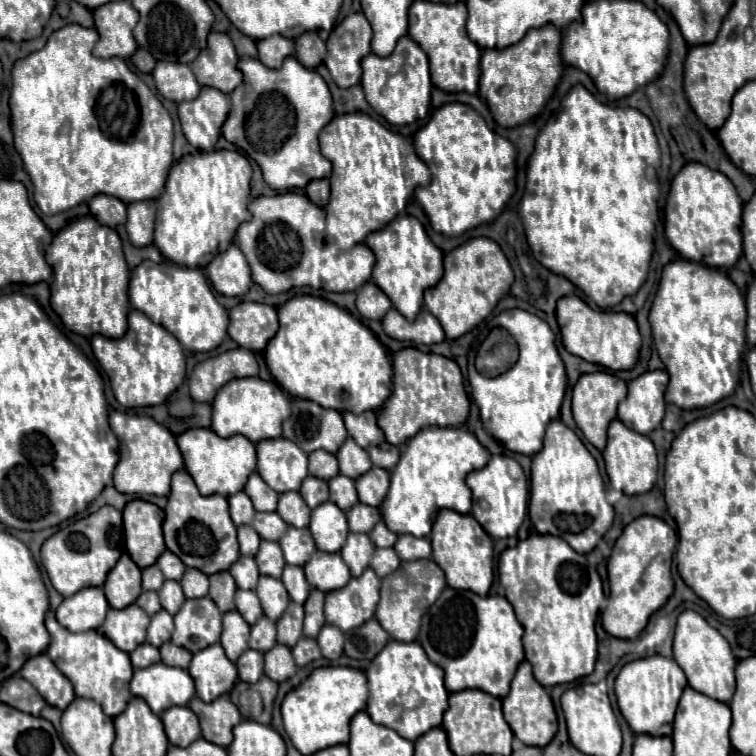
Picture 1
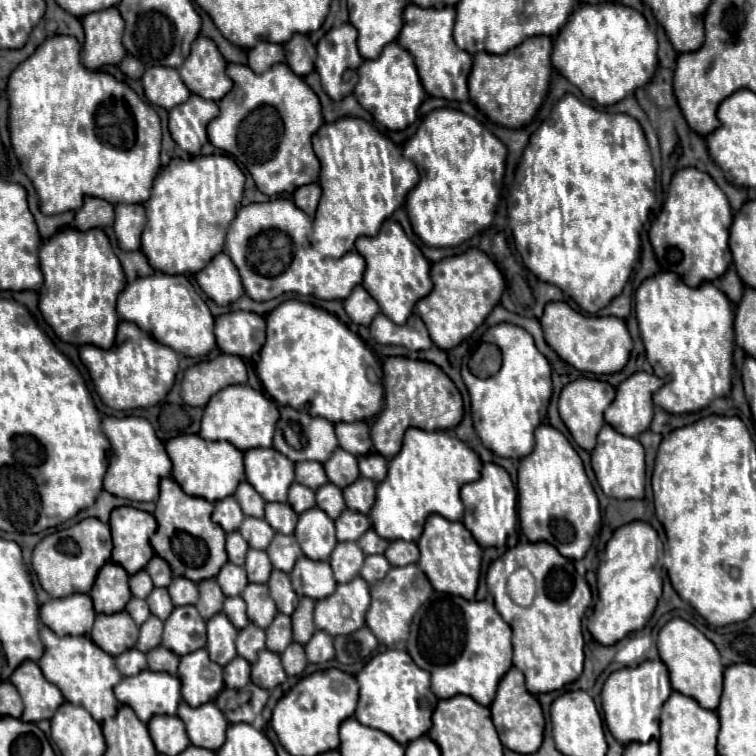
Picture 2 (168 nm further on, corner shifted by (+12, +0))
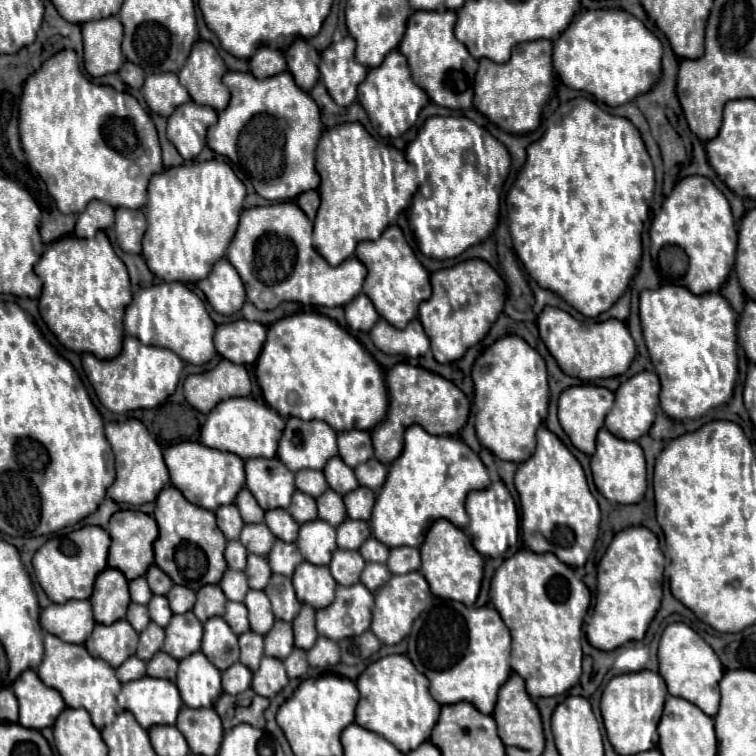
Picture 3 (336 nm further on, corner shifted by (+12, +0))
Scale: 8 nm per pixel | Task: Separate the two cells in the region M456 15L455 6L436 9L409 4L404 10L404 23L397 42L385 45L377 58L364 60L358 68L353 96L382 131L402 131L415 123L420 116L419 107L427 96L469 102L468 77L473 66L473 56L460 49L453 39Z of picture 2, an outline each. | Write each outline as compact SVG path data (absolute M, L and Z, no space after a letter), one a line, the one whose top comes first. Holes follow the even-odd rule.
M409 4L404 10L404 23L397 42L411 53L427 96L469 102L468 77L473 56L460 49L453 39L456 15L455 6L436 9Z
M398 42L389 43L377 58L364 60L357 70L353 96L373 117L373 123L382 131L402 131L420 116L419 107L427 99L411 53Z

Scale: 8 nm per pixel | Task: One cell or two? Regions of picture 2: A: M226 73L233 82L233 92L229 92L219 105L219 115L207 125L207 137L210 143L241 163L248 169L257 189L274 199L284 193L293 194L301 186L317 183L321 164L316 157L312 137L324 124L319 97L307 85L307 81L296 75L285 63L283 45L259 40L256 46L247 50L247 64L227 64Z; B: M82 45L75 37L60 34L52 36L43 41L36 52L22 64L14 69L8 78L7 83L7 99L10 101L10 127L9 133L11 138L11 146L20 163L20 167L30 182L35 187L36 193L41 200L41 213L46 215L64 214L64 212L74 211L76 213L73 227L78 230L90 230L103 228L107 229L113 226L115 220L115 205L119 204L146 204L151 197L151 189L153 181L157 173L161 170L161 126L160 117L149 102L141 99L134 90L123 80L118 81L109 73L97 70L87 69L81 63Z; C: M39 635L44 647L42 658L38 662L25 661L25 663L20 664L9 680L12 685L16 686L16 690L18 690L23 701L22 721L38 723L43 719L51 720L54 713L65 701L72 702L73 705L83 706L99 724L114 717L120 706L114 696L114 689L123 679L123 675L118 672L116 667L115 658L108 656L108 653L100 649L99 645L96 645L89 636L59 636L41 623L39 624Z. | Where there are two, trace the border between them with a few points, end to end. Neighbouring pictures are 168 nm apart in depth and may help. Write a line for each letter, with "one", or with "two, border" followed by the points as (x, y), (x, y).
A: two, border (284, 63), (276, 63), (267, 71), (260, 73), (253, 72), (247, 64)
B: two, border (114, 206), (103, 198), (88, 196), (74, 211)
C: two, border (37, 662), (43, 675), (60, 691), (65, 700)

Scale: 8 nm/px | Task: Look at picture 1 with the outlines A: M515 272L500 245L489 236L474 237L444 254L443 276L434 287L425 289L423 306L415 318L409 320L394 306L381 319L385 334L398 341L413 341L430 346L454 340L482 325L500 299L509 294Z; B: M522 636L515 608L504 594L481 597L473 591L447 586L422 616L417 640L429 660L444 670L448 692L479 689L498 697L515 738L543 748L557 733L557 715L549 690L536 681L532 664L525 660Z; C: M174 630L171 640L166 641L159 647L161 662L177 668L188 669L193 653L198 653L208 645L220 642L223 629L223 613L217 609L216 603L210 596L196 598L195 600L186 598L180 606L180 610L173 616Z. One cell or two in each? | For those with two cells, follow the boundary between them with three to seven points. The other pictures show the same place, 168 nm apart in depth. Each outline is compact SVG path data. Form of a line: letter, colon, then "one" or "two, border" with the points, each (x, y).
A: two, border (424, 306), (442, 326), (443, 333), (447, 339)
B: two, border (524, 659), (517, 667), (510, 681), (508, 692), (501, 700)
C: two, border (170, 640), (175, 644), (183, 646), (192, 654)

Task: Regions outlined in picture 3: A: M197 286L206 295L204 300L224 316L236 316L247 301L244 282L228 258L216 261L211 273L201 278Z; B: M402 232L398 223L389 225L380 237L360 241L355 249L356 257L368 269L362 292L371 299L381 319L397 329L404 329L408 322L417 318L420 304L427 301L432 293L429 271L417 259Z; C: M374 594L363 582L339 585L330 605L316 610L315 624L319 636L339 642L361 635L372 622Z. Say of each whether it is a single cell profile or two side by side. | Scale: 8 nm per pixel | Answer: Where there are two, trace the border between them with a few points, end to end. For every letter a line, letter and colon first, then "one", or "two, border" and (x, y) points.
A: one
B: one
C: one

